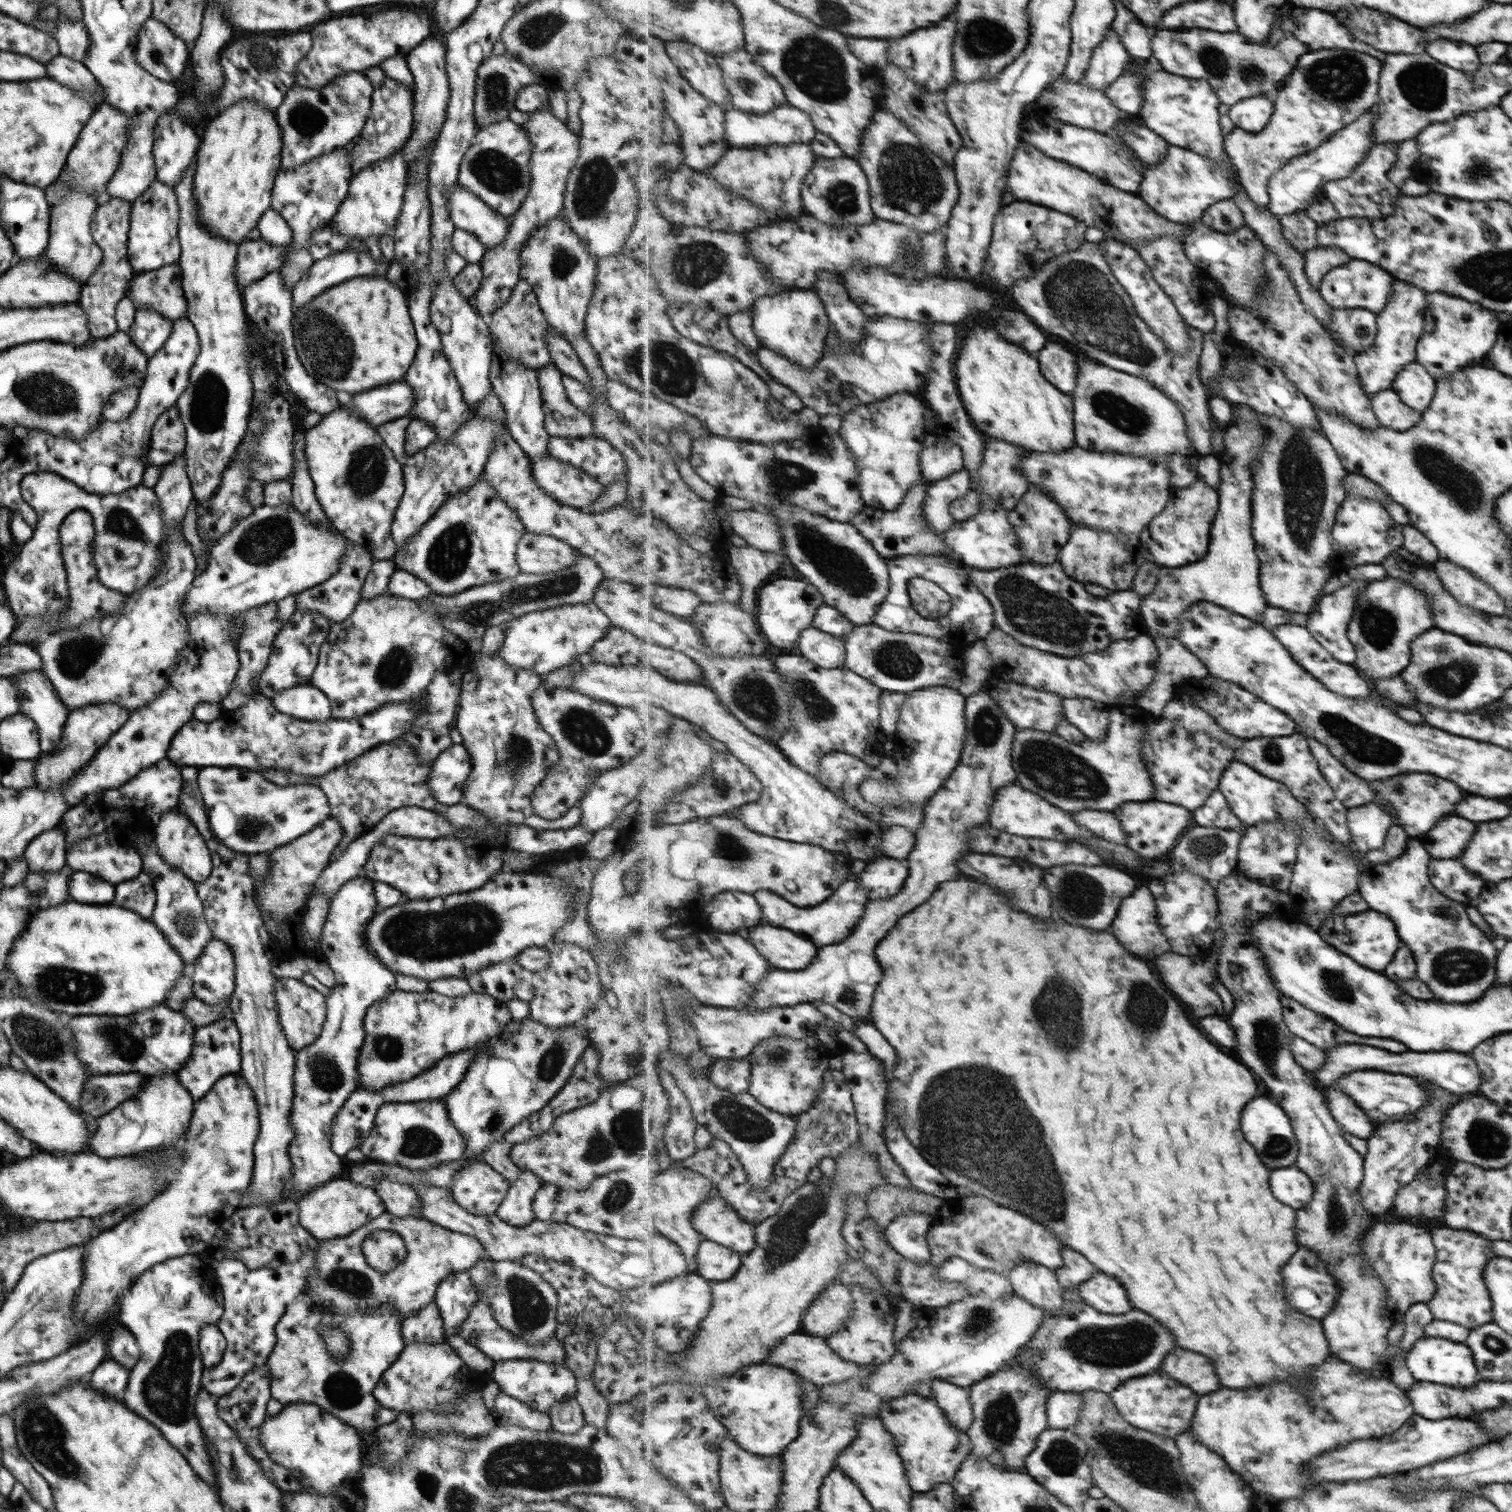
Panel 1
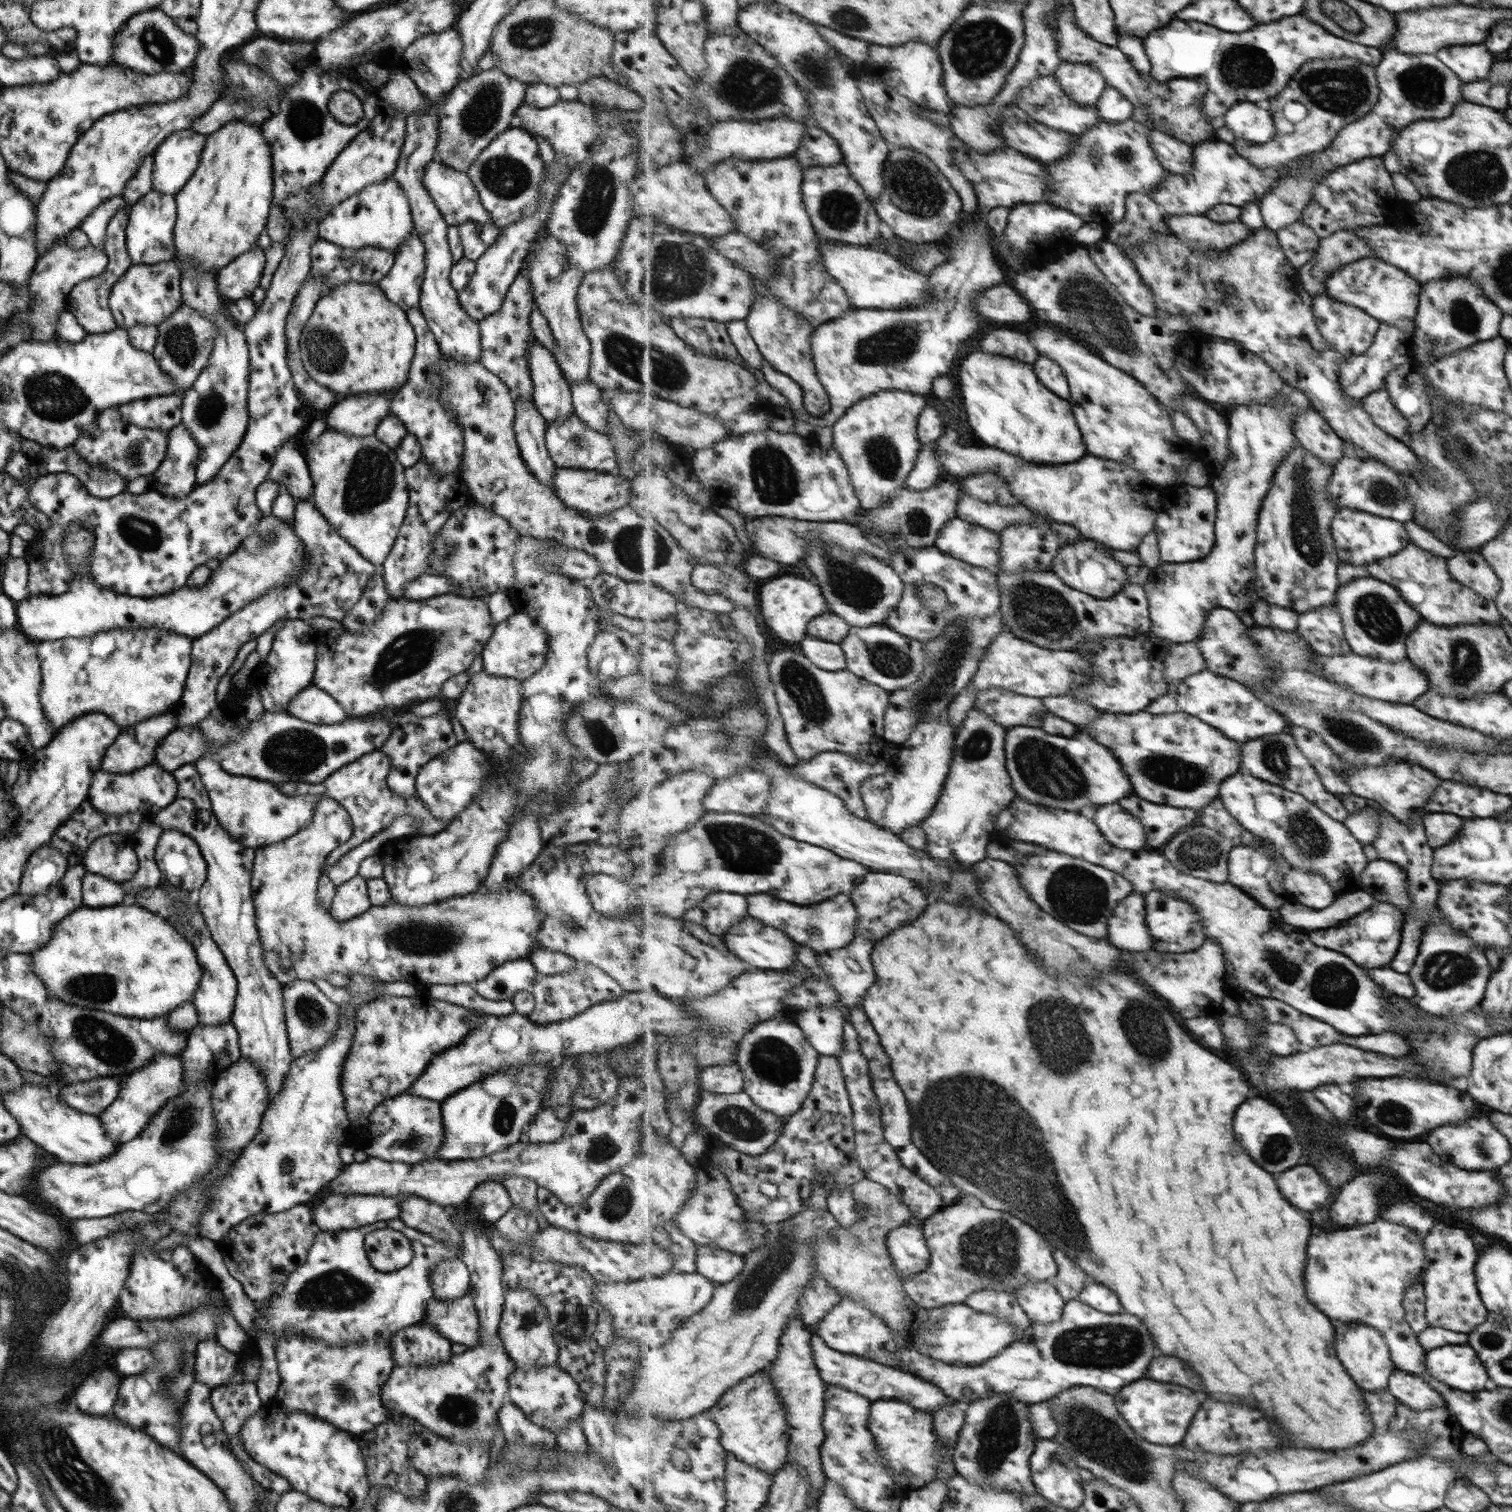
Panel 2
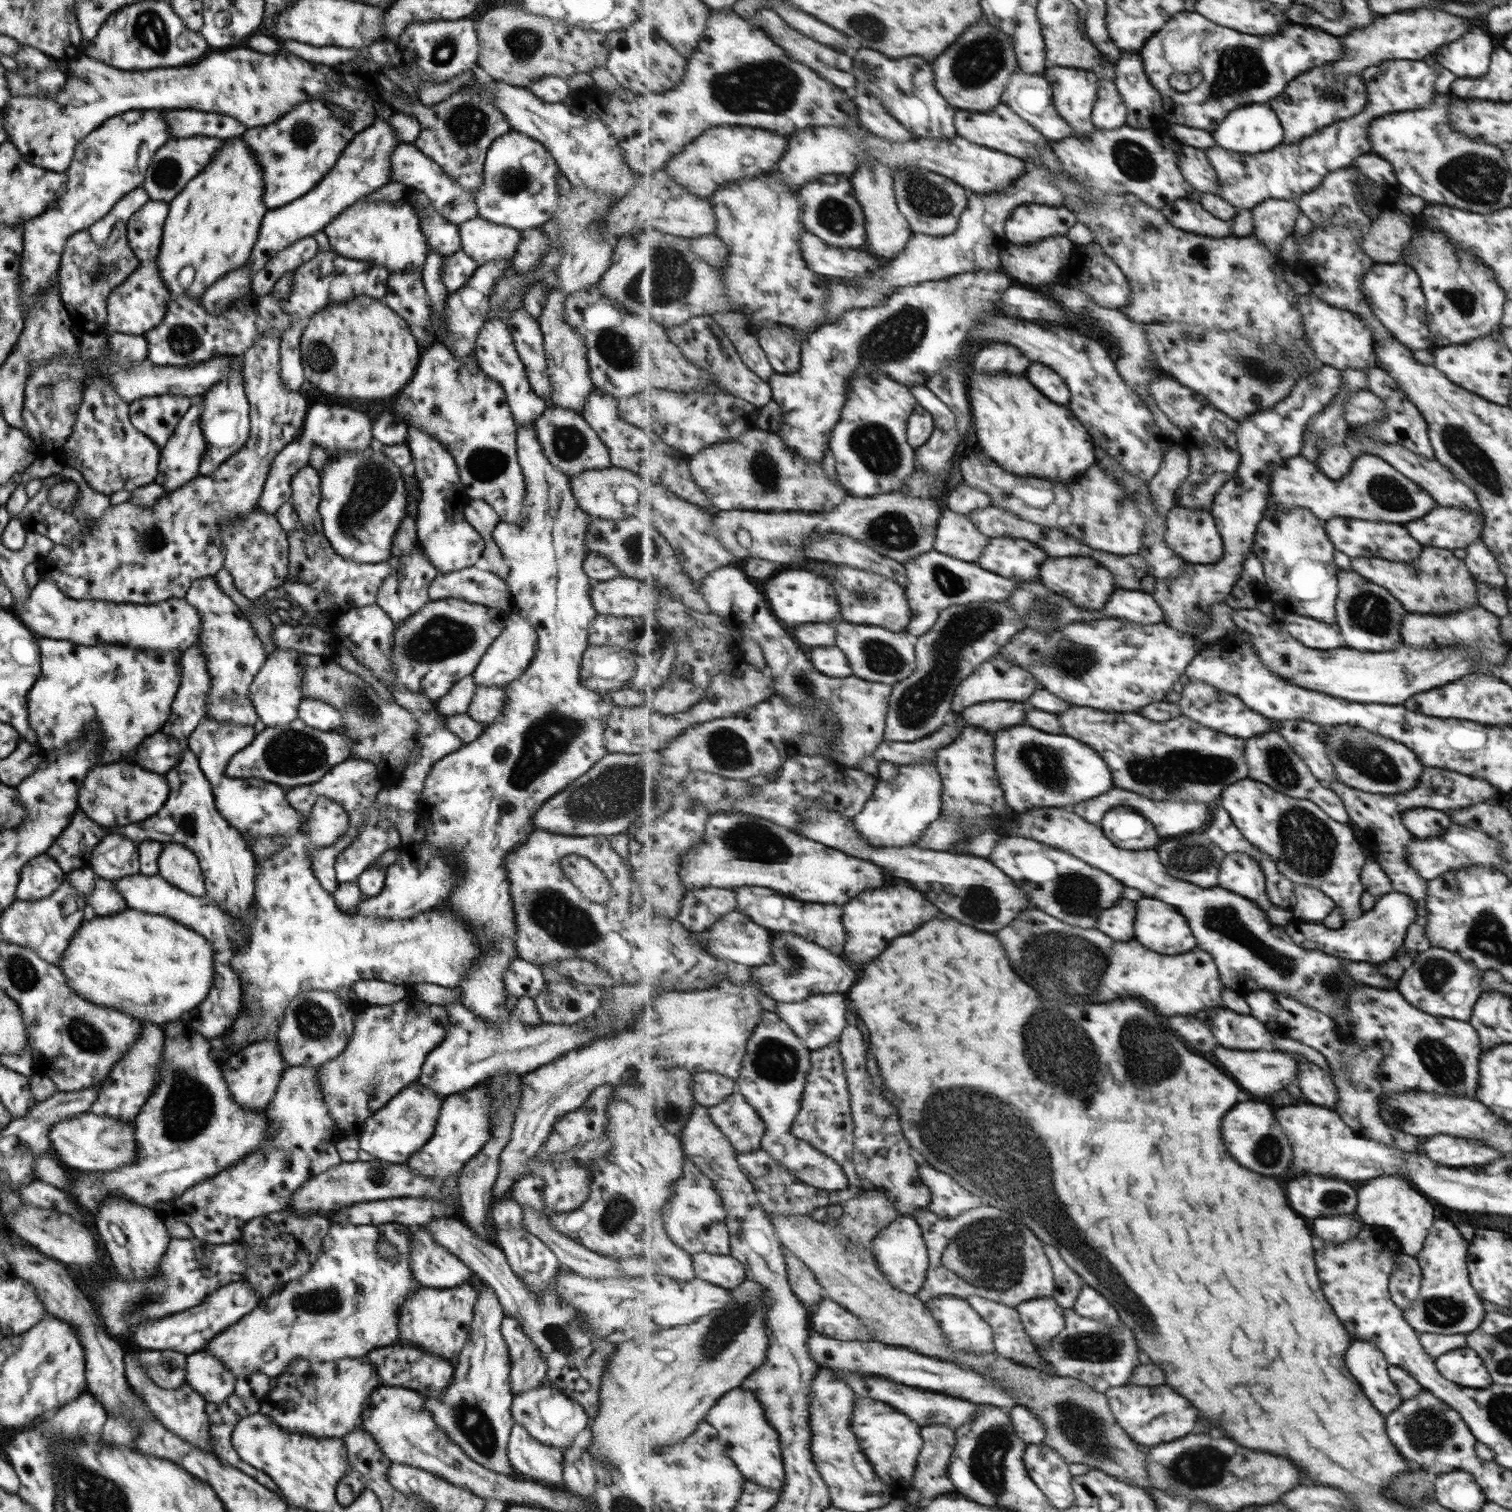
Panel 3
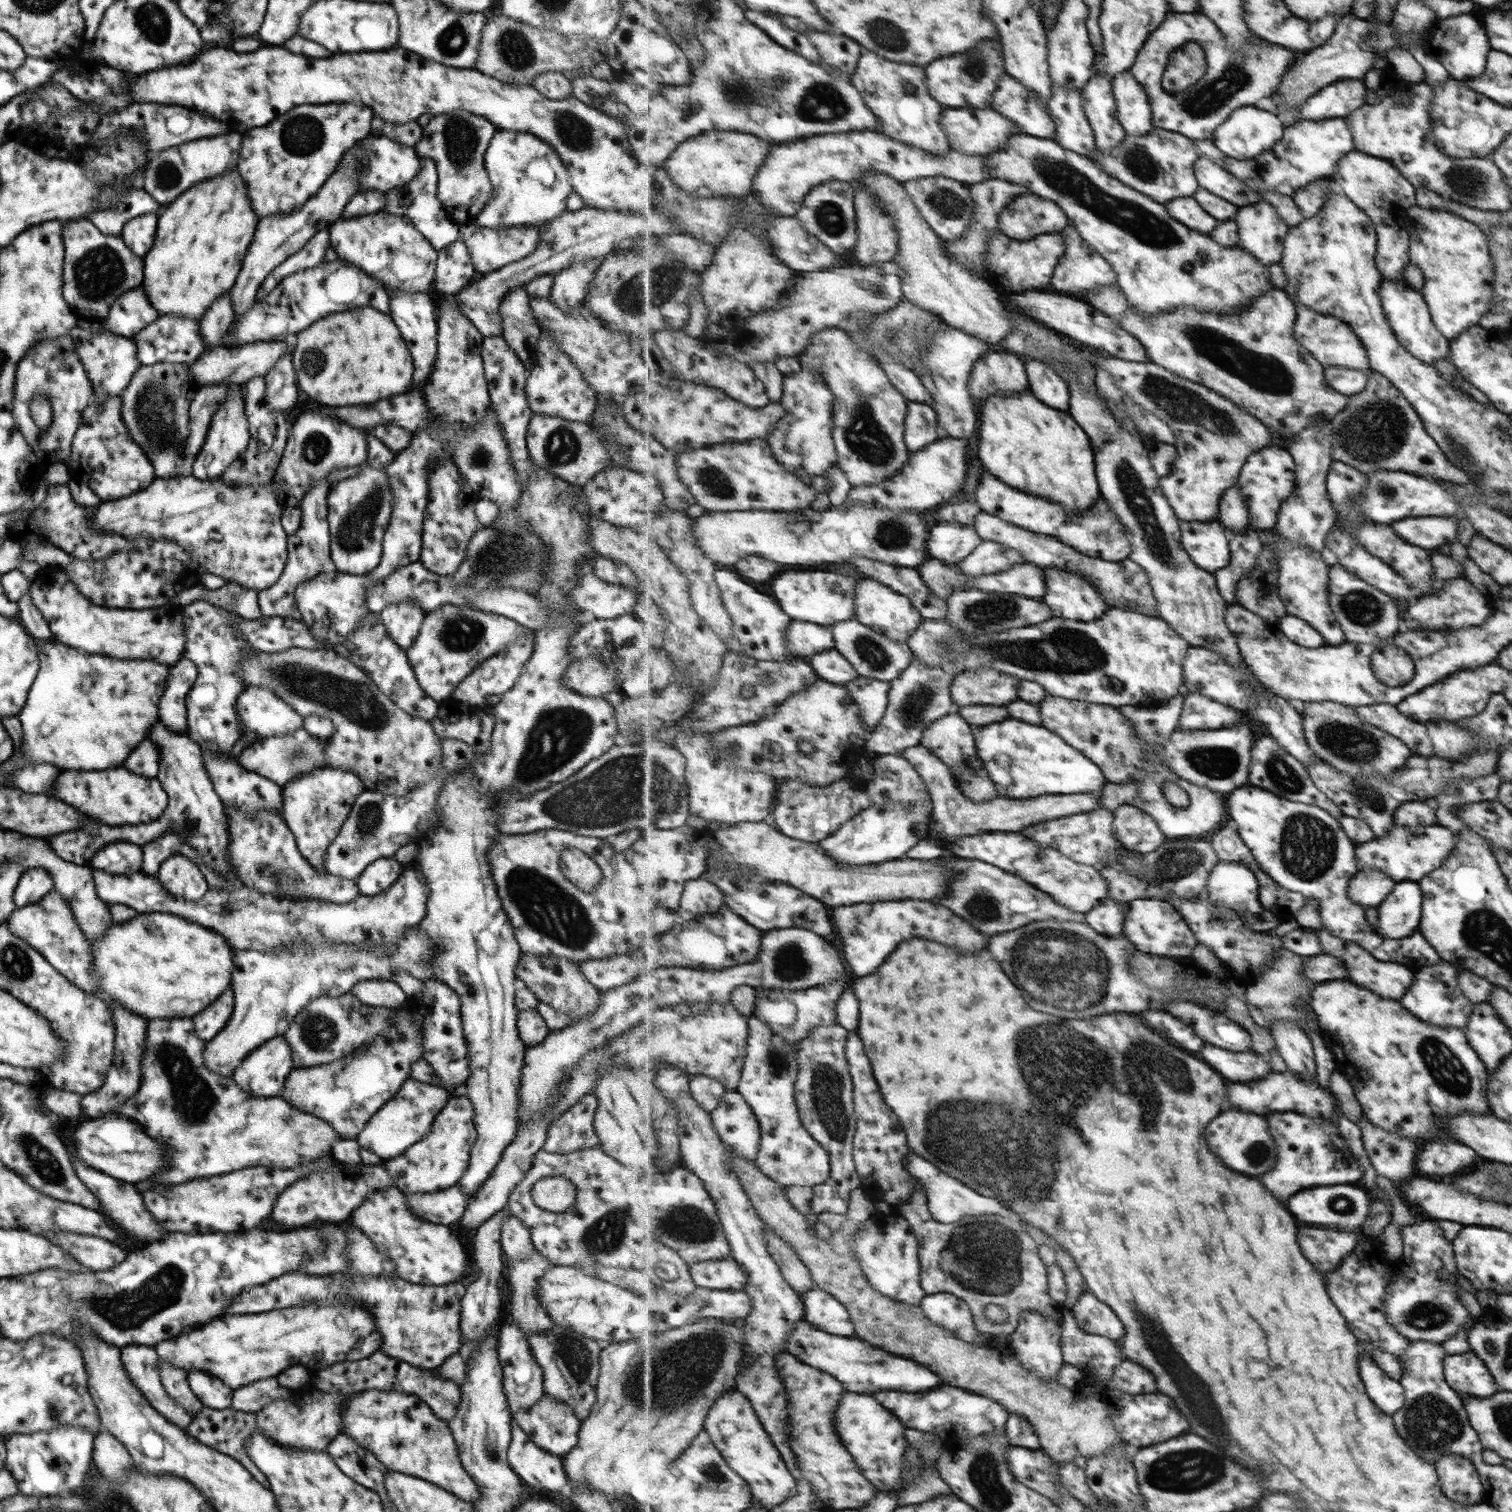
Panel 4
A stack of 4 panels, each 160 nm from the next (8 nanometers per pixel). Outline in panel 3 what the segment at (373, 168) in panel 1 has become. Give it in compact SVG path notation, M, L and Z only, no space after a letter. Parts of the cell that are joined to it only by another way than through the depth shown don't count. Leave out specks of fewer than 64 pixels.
M403 200L395 203L383 201L356 201L344 208L322 232L328 238L330 250L350 260L365 261L384 267L388 272L419 271L428 255L426 238L420 231L418 216Z

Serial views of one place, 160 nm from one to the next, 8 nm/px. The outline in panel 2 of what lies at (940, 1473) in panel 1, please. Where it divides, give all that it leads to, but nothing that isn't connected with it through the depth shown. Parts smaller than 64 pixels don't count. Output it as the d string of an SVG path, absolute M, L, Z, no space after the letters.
M879 1400L872 1402L870 1410L871 1432L877 1436L878 1451L893 1468L896 1480L905 1488L918 1489L936 1480L938 1464L947 1457L953 1460L955 1447L946 1446L934 1431L934 1415L913 1408L905 1402Z

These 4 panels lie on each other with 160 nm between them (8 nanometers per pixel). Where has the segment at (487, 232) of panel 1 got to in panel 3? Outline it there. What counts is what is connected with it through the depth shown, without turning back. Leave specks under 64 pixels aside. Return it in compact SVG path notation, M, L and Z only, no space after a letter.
M401 143L391 152L391 174L390 182L399 182L405 188L412 188L425 193L425 198L431 202L431 207L438 212L443 219L453 224L461 224L470 218L477 217L477 207L475 207L474 196L461 189L459 184L448 178L441 168L427 159L418 148L411 143Z

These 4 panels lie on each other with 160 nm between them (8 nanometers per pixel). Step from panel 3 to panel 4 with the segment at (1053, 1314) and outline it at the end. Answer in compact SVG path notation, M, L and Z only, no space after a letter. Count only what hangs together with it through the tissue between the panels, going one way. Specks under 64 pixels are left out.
M1027 1310L1020 1315L1019 1326L1011 1335L1011 1346L1015 1354L1020 1357L1021 1363L1037 1377L1054 1382L1066 1364L1062 1349L1062 1325L1058 1320L1051 1320L1042 1312L1031 1312Z

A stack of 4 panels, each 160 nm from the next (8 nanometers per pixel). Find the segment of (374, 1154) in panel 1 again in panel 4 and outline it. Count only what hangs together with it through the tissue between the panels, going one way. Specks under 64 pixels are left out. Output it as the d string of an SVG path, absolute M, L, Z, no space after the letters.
M412 1078L404 1080L398 1092L386 1104L378 1108L378 1112L367 1120L361 1133L356 1136L359 1148L370 1151L382 1161L402 1155L407 1148L429 1133L435 1116L448 1098L449 1094L445 1088Z

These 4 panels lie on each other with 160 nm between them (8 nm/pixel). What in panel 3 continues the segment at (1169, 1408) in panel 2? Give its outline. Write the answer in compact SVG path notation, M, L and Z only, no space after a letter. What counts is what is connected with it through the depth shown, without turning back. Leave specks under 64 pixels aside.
M1127 1384L1110 1388L1106 1392L1109 1398L1111 1410L1114 1412L1118 1423L1129 1433L1133 1440L1139 1444L1147 1444L1151 1447L1161 1443L1182 1439L1184 1436L1196 1432L1199 1410L1193 1408L1193 1404L1173 1392L1169 1384L1157 1388L1157 1386L1143 1386L1139 1384Z

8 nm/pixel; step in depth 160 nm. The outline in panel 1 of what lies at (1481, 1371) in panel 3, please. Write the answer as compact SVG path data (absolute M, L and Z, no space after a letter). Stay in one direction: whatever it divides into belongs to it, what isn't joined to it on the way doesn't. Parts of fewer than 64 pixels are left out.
M1423 1336L1417 1339L1417 1342L1414 1342L1406 1352L1405 1366L1415 1381L1435 1382L1435 1384L1457 1386L1457 1388L1473 1386L1477 1382L1469 1348L1465 1344L1455 1344L1455 1342L1441 1340L1441 1338L1425 1338Z

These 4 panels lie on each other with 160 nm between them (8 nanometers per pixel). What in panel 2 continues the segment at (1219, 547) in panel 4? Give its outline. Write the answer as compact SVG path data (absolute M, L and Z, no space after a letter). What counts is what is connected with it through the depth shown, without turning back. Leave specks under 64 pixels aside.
M1186 485L1181 496L1174 497L1167 495L1165 507L1159 511L1156 520L1155 532L1159 536L1159 553L1161 562L1165 563L1192 563L1205 559L1214 550L1216 543L1216 520L1218 518L1218 493L1211 486L1199 487L1198 485Z

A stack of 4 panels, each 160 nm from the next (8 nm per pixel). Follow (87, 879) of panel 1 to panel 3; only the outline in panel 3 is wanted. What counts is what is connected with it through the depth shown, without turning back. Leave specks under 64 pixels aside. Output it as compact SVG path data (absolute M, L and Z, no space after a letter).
M94 877L93 889L85 899L89 914L109 916L125 909L127 906L121 895L115 891L113 881Z

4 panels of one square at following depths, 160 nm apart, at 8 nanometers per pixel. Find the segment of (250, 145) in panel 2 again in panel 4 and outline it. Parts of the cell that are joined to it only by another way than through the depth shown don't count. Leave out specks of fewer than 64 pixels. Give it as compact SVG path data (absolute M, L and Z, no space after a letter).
M237 168L204 180L183 192L159 210L153 244L142 258L142 286L149 304L159 315L184 316L199 320L213 300L228 292L241 269L258 217L247 199L247 188Z

